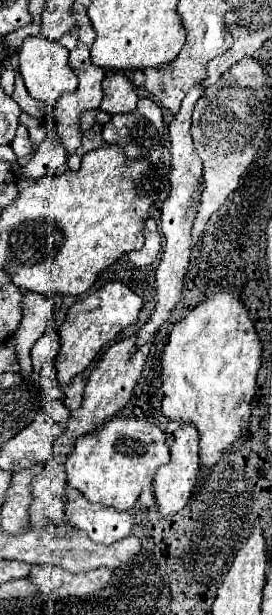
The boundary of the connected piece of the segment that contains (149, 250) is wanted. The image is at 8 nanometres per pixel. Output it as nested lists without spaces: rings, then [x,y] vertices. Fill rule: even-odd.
[[[148,218],[144,222],[144,246],[140,250],[134,250],[128,254],[130,262],[134,262],[136,266],[148,266],[156,260],[158,252],[160,252],[160,234],[158,234],[158,228],[156,228],[156,222],[154,218]]]

